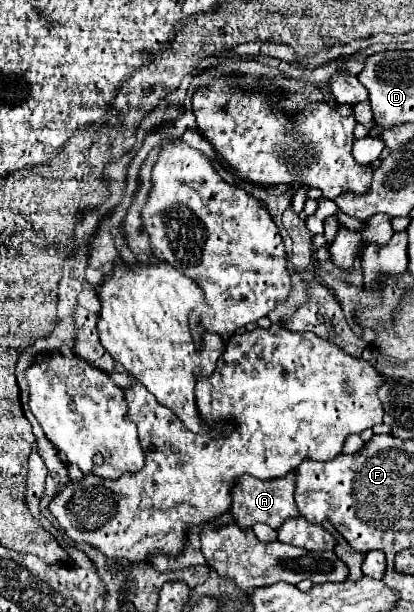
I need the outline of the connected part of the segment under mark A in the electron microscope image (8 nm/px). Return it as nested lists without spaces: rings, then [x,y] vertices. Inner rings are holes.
[[[294,473],[288,477],[284,475],[282,479],[276,481],[260,481],[254,477],[244,477],[232,489],[233,501],[230,513],[234,522],[240,523],[242,527],[252,527],[254,523],[266,523],[272,529],[278,529],[286,519],[300,517],[300,511],[292,495],[294,495]]]

